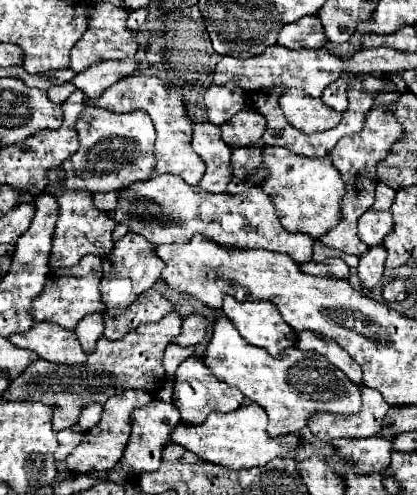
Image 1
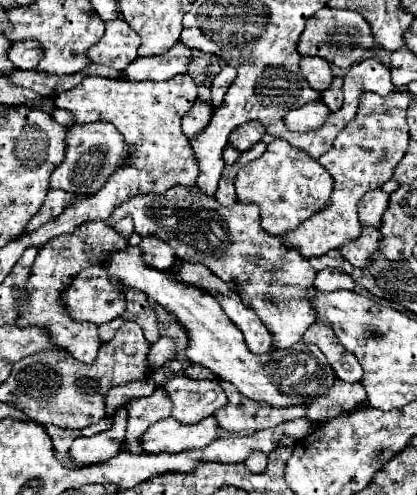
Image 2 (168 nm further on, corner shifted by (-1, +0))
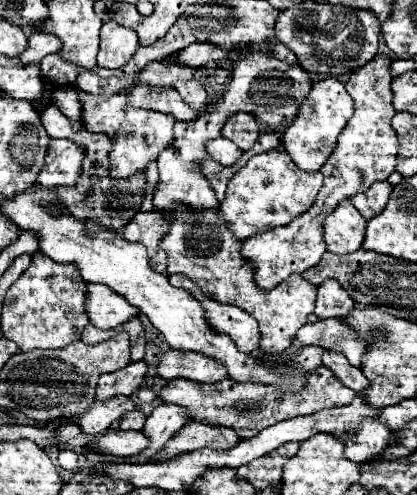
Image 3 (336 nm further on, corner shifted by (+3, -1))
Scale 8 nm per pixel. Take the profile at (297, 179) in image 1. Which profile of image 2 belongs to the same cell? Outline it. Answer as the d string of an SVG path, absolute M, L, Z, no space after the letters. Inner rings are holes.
M274 139L260 159L240 167L234 185L240 203L256 203L260 207L262 229L270 235L282 235L324 207L332 193L334 179L308 153L292 147L286 139Z

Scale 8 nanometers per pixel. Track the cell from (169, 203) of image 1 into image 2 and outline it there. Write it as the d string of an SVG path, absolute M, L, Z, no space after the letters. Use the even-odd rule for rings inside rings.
M194 187L192 199L154 193L136 195L120 209L126 209L134 219L134 231L142 237L158 235L170 243L178 259L202 263L224 283L240 287L234 291L254 309L268 331L272 331L274 349L290 349L314 323L314 311L310 309L310 295L306 295L306 291L314 285L316 271L296 249L288 249L280 237L262 231L258 219L260 209L256 205L242 205L236 201L224 207Z

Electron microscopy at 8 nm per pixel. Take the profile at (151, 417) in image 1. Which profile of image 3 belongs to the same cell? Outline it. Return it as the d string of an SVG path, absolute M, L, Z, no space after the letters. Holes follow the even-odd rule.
M134 408L130 412L126 412L126 416L122 416L120 420L120 430L142 430L146 422L146 414L142 412L142 408Z

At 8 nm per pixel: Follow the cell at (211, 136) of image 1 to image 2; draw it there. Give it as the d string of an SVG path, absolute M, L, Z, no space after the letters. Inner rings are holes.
M200 97L194 101L194 107L184 115L182 119L182 131L184 135L190 139L194 137L200 129L204 129L208 125L208 121L212 119L212 107L206 105Z

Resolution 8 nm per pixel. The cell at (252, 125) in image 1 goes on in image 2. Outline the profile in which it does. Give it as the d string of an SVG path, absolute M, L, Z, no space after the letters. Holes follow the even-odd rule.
M250 121L250 123L244 123L244 125L236 127L230 133L228 143L234 145L236 149L240 149L240 151L246 151L254 143L258 143L264 137L264 133L266 133L266 129L264 129L264 125L260 121Z

